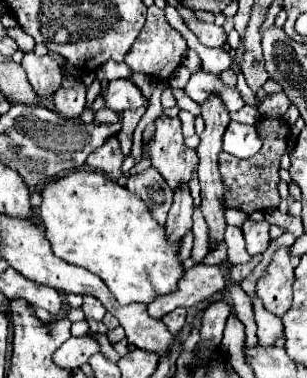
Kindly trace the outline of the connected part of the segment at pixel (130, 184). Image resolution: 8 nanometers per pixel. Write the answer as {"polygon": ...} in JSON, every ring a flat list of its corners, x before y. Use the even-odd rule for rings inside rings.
{"polygon":[[149,167,139,175,131,175,127,179,127,189,137,193,145,201,145,205,149,207,153,217,161,225,165,225,167,211,173,203,173,191,171,191,171,187,167,185,167,181,163,179,163,175,159,171]]}

